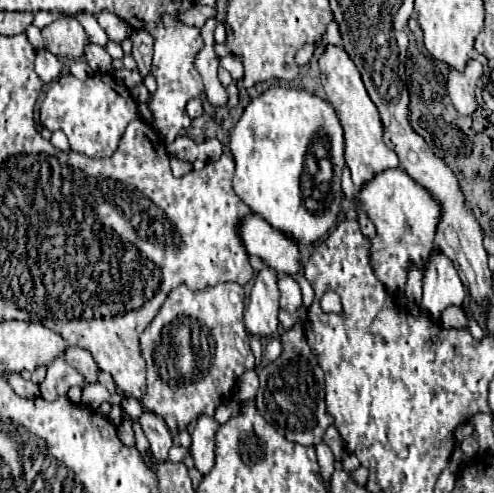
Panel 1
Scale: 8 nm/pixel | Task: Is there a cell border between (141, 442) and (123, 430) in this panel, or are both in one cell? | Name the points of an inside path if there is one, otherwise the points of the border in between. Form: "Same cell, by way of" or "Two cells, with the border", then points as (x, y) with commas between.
Two cells, with the border (131, 420), (135, 435), (134, 447)

